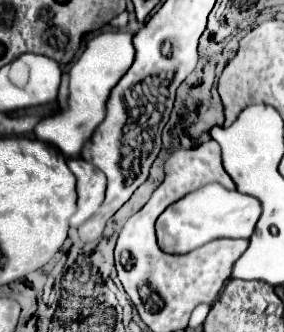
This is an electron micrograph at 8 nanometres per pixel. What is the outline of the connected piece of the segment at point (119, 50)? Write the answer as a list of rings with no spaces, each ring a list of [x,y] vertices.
[[[106,31],[88,41],[84,53],[76,59],[76,63],[68,71],[68,87],[80,87],[80,93],[74,91],[74,107],[60,109],[58,113],[42,119],[34,133],[40,141],[54,145],[66,157],[76,157],[84,143],[90,139],[94,129],[102,123],[106,113],[106,101],[110,97],[112,87],[124,77],[134,61],[134,45],[132,33],[128,31]]]

